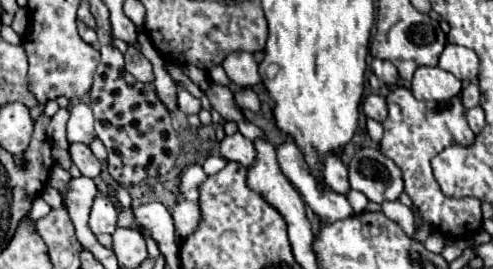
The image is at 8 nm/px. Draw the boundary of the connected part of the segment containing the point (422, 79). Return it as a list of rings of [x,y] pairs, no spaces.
[[[421,66],[413,76],[411,92],[417,100],[449,100],[461,92],[461,82],[439,66]]]

